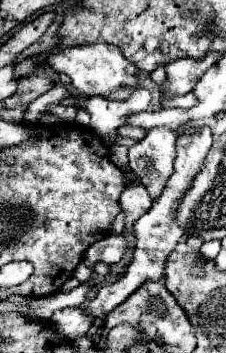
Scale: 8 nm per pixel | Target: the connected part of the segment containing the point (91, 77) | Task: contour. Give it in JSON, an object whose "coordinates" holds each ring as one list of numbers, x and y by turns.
{"coordinates":[[88,44,88,46,74,46,62,52,54,52,48,58,48,64,56,72,64,72,72,78,72,86,86,96,108,96,118,88,138,88,138,70,136,66,128,64,118,48,112,44]]}

